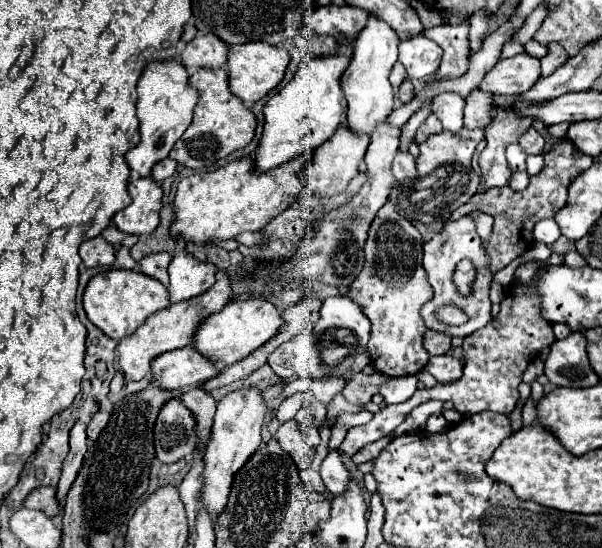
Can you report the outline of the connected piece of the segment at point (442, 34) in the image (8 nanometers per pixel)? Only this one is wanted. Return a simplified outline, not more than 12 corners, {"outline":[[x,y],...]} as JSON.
{"outline":[[441,24],[421,32],[443,48],[437,78],[467,72],[467,24]]}

